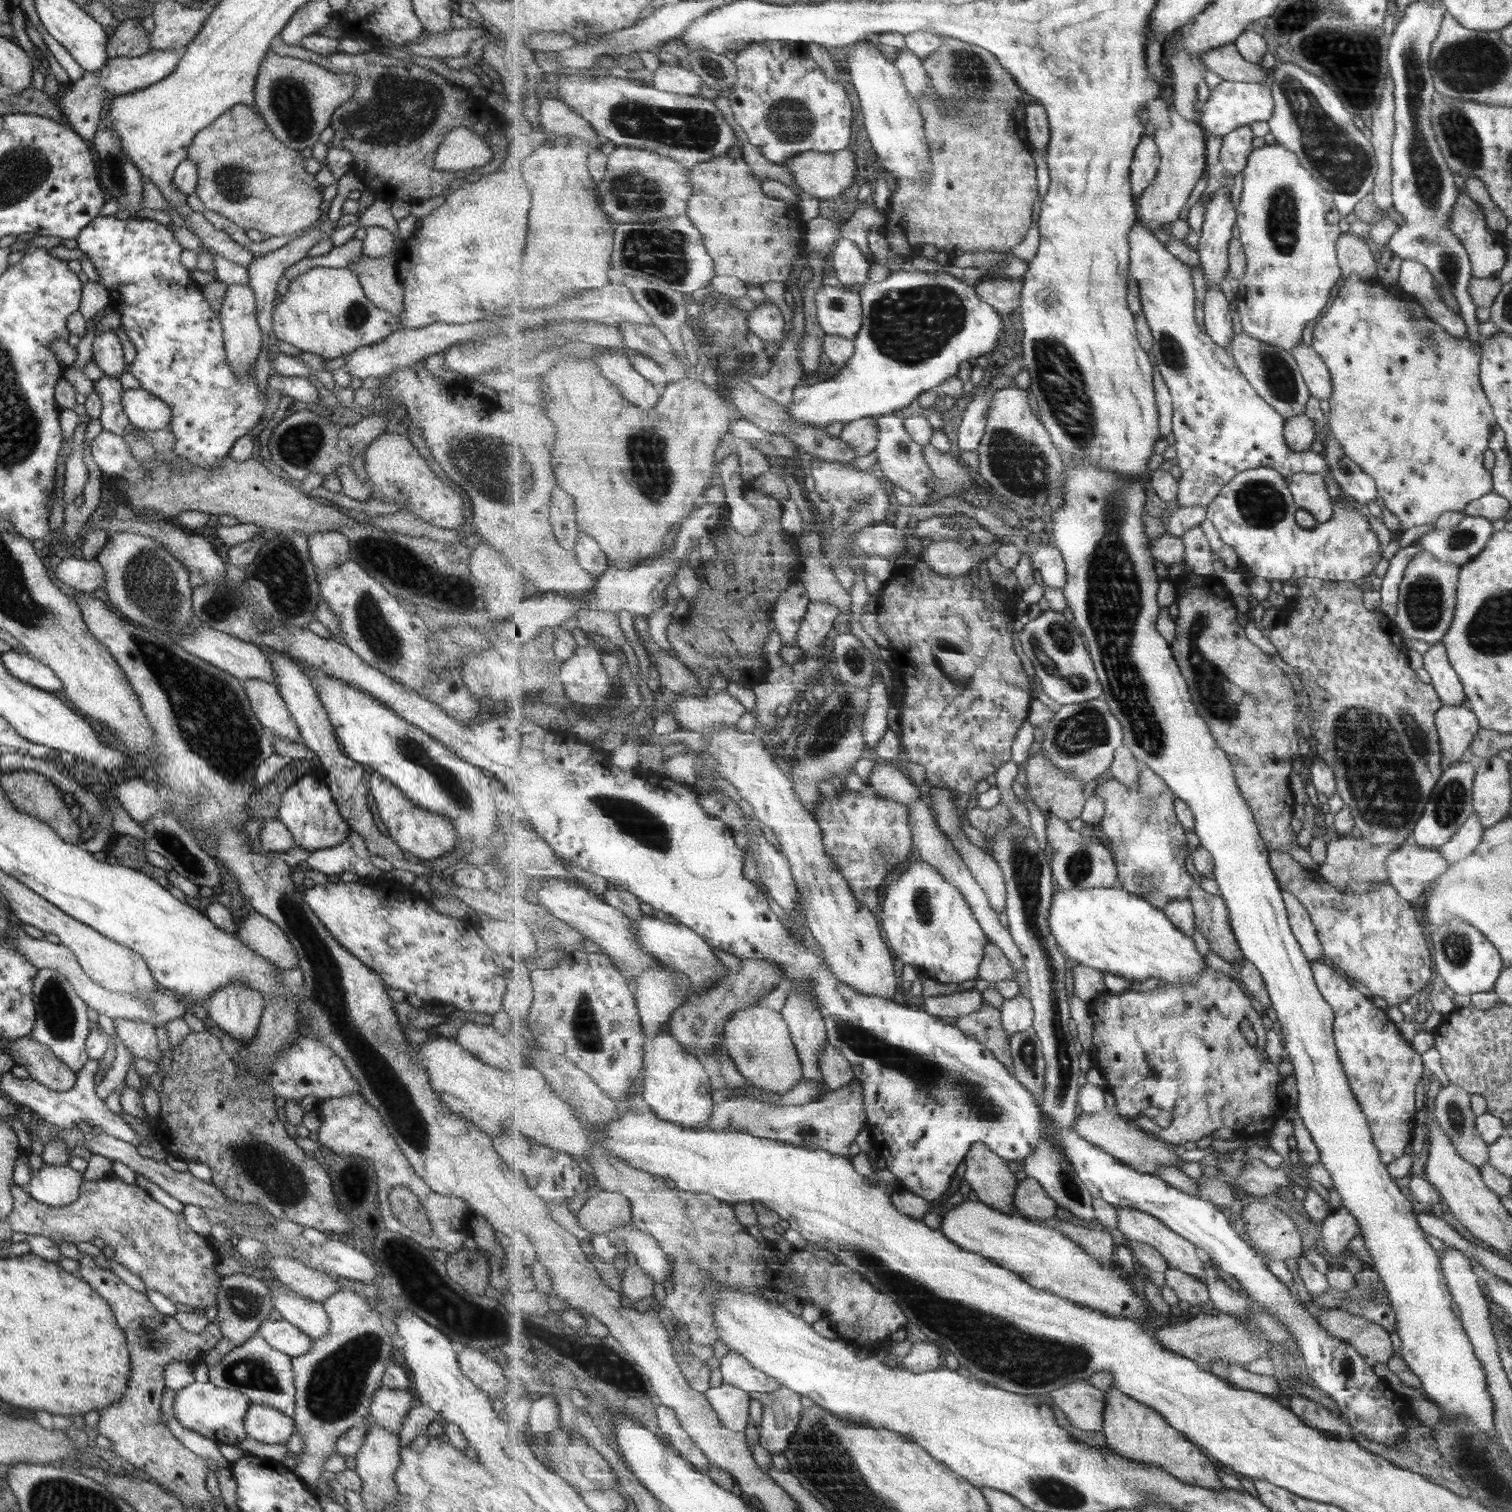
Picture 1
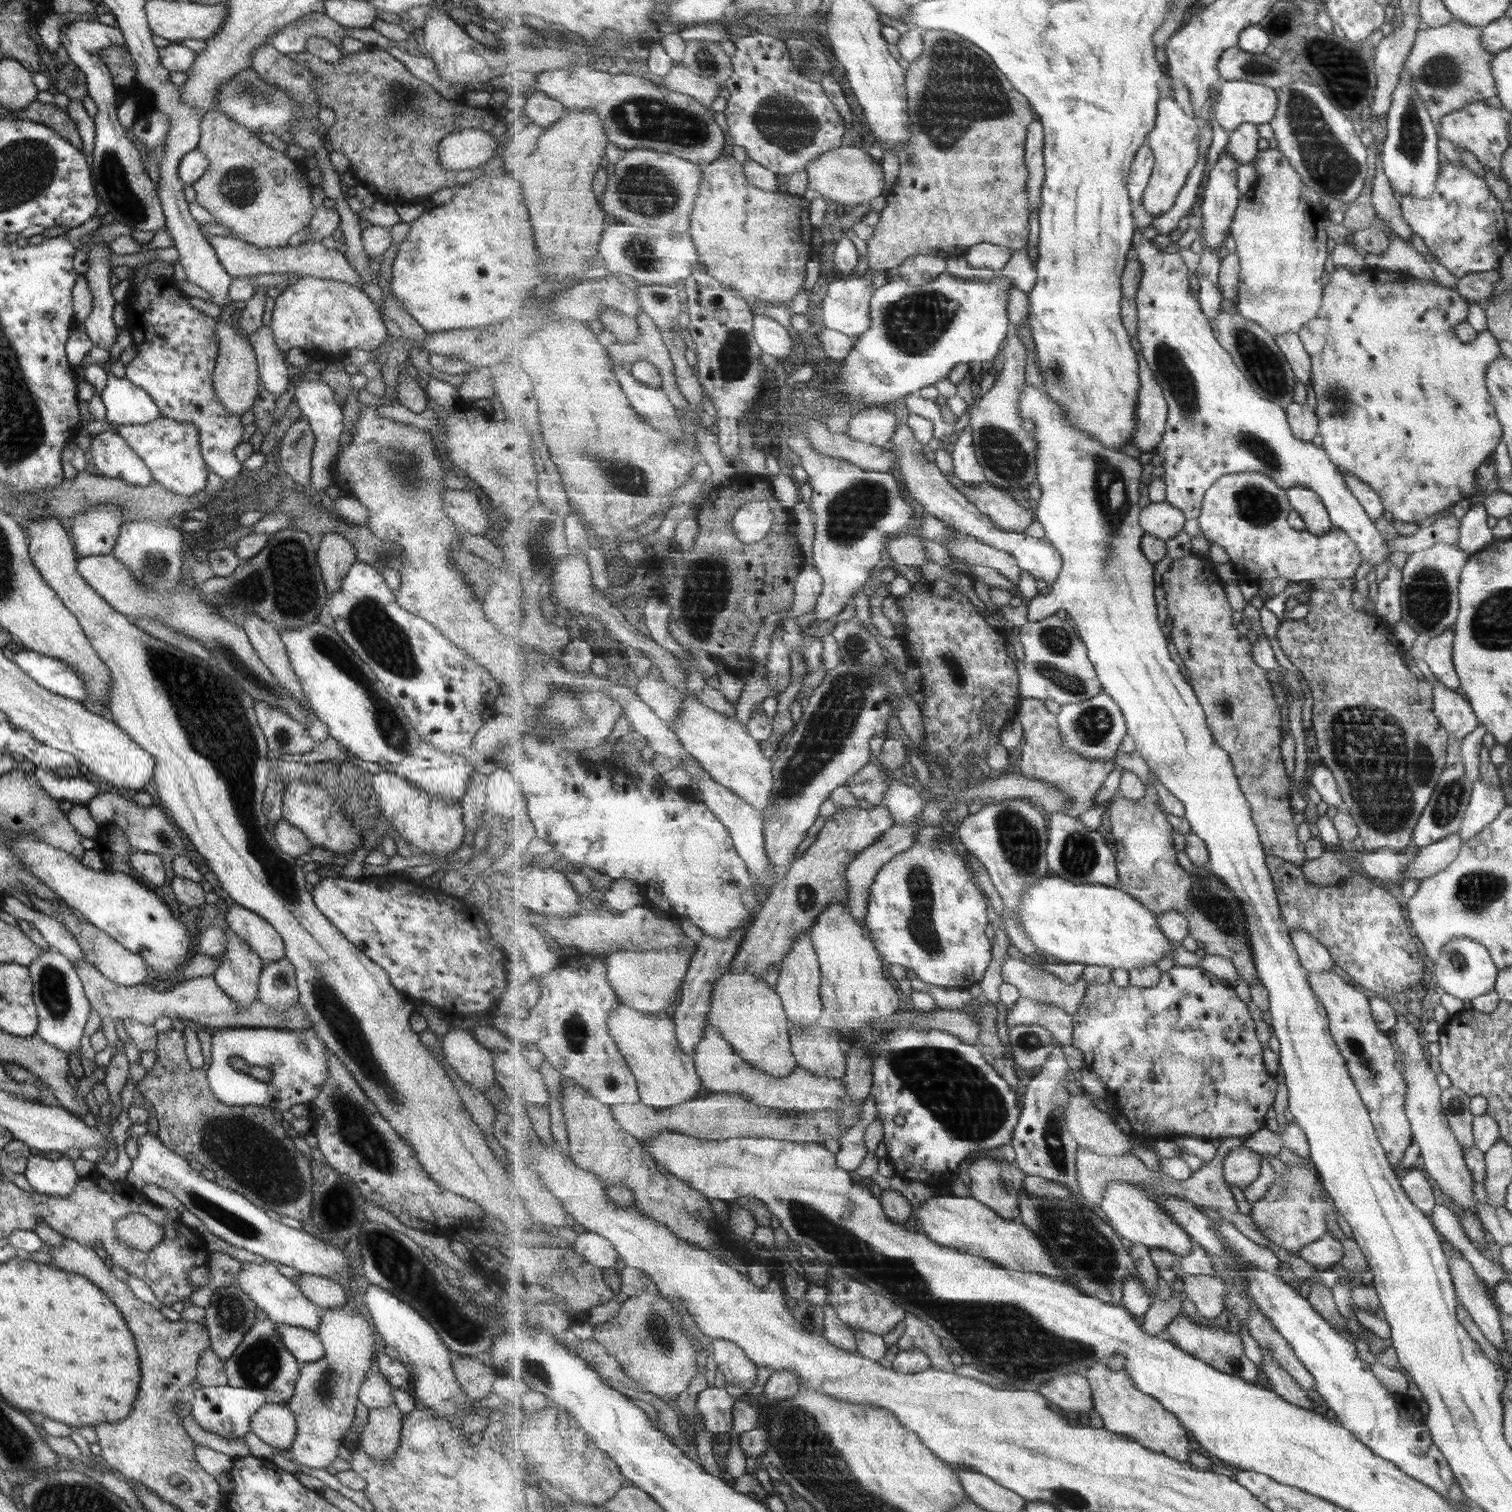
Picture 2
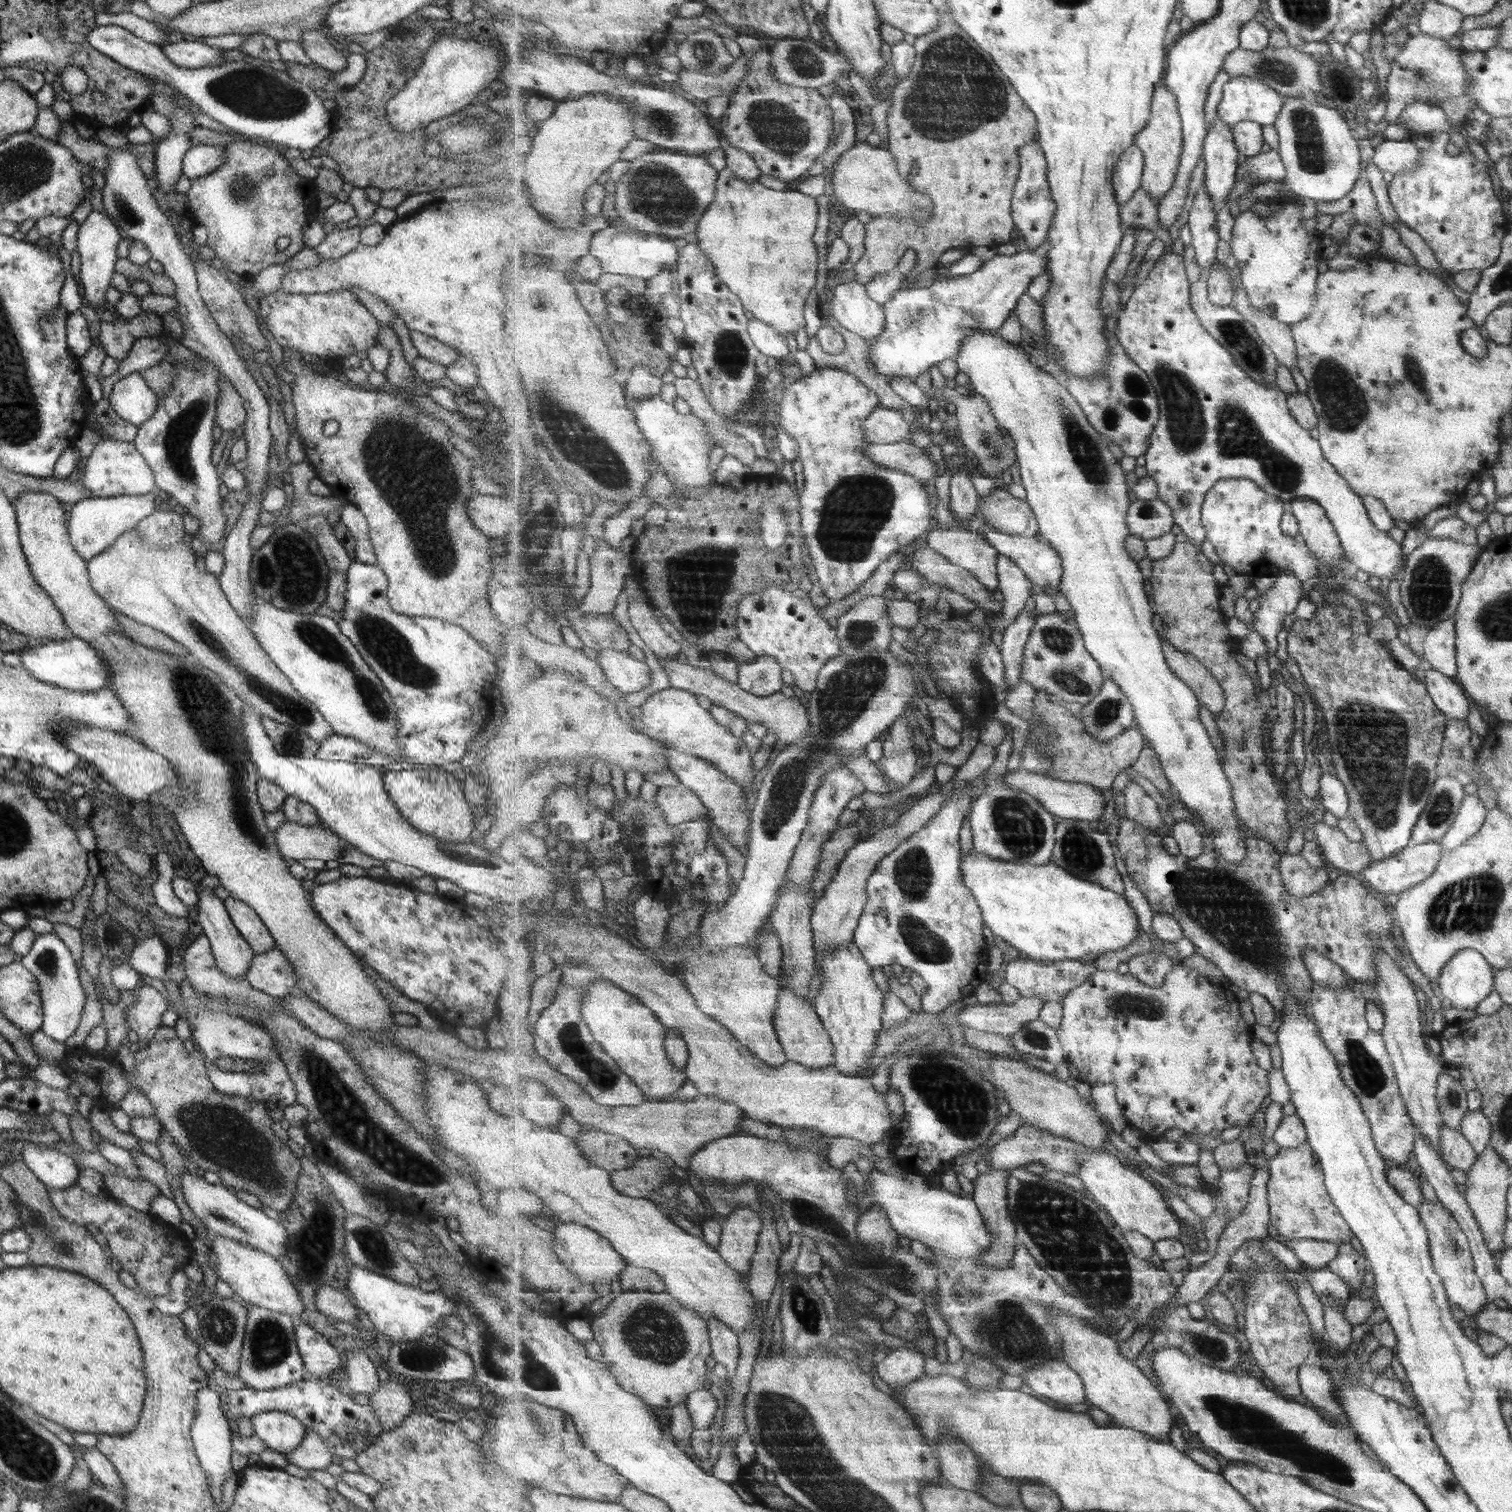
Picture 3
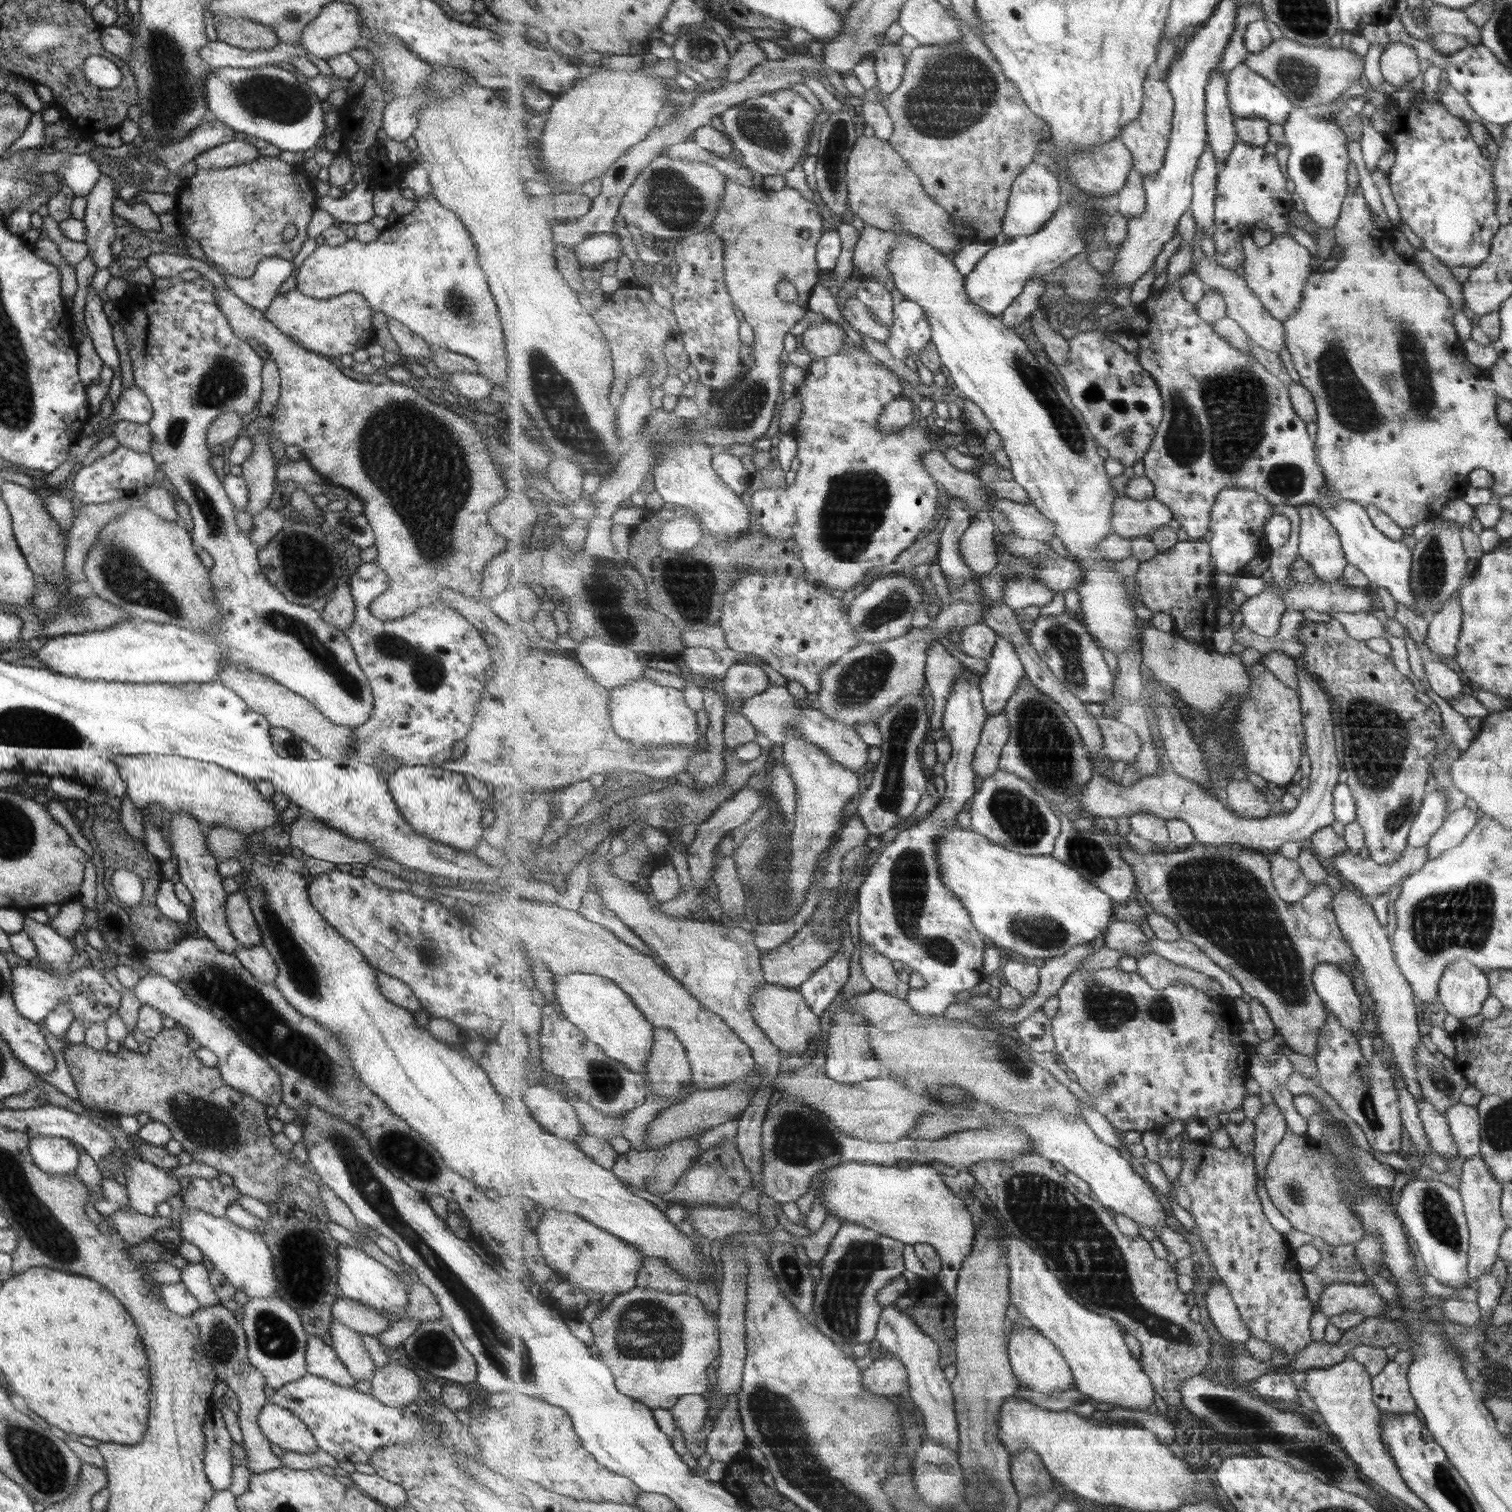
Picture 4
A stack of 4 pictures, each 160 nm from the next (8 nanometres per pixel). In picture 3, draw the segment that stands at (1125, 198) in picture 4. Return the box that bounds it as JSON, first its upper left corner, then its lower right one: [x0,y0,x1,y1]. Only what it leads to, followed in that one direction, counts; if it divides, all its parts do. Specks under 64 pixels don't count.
[1120,187,1172,253]

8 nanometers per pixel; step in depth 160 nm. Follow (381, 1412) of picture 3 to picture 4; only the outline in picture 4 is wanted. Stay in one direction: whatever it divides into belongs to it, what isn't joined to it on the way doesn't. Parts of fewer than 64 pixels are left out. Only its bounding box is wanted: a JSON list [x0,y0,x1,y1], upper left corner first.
[370,1361,419,1409]

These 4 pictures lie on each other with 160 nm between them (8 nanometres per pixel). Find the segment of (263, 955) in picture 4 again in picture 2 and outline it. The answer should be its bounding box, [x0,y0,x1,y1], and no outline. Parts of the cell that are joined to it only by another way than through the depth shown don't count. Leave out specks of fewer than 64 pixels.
[256,959,298,1012]

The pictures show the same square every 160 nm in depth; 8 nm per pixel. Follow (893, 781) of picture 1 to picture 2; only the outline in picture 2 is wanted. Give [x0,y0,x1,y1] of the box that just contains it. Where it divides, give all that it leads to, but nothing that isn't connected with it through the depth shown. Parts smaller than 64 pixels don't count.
[846,764,890,806]

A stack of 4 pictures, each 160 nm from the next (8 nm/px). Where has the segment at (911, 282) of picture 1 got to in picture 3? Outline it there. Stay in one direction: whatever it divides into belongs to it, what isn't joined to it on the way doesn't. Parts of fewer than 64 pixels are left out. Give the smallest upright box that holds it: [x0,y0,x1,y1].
[870,249,1049,380]

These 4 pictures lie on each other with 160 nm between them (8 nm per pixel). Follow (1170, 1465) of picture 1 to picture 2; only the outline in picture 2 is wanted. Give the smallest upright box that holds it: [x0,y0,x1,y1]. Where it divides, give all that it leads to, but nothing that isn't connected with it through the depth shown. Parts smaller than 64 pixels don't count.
[1085,1360,1191,1462]

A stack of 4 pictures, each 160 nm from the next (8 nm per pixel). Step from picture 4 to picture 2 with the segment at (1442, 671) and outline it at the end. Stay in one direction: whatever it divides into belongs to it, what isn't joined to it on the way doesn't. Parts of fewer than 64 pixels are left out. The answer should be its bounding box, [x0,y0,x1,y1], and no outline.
[1430,679,1478,742]

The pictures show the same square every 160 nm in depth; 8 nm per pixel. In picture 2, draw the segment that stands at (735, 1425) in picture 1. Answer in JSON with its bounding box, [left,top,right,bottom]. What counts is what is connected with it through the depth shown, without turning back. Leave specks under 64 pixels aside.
[698,1386,736,1434]

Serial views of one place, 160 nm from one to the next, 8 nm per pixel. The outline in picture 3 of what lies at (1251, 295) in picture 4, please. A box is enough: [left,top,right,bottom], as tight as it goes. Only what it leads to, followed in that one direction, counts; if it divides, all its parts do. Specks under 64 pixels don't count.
[1233,281,1298,370]

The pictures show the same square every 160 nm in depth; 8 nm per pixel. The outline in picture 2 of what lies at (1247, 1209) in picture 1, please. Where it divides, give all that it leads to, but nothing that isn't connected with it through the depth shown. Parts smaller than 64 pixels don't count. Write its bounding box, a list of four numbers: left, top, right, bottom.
[1252,1159,1337,1255]

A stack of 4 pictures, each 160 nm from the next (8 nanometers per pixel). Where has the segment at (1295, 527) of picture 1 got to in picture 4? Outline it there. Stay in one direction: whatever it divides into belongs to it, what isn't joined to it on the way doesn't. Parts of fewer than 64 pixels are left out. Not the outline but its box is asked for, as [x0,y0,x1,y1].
[1210,488,1273,575]

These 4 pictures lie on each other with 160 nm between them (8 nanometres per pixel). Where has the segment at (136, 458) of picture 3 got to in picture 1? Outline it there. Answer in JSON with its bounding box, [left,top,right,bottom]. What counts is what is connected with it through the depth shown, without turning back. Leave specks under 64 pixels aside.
[88,430,140,476]

